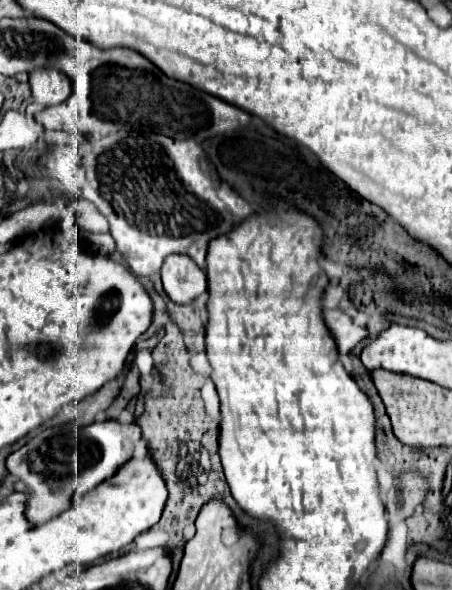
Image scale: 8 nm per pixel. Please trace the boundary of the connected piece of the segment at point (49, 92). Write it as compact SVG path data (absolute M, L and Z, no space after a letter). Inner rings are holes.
M38 68L28 72L28 84L32 98L42 106L54 106L64 102L72 92L72 80L56 68Z

